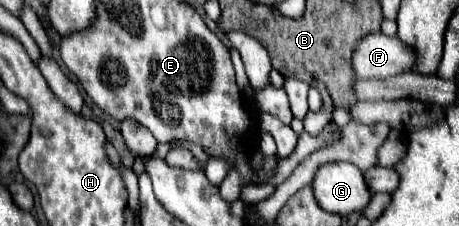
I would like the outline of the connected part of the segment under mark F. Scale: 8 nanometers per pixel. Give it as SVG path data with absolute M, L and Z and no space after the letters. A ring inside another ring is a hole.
M383 32L367 34L353 52L351 64L357 78L385 80L395 74L409 72L415 62L411 48L407 48L397 38L385 36Z

